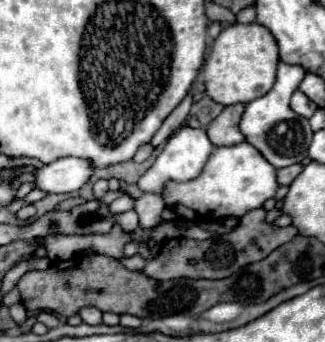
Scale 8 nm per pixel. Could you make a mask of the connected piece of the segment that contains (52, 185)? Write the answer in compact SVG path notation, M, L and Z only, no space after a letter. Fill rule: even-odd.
M65 157L57 159L35 171L35 185L47 193L71 193L81 189L95 167L91 167L91 159Z

